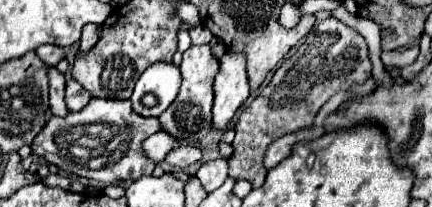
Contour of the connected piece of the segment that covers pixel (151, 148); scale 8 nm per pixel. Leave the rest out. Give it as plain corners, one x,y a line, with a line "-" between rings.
159,131
159,133
155,133
155,135
151,135
151,137
147,137
147,139
143,141
143,153
145,153
145,157
149,157
151,161
161,163
161,161
165,159
165,155
181,143
184,144
184,141
176,140
173,137
169,137
167,133

